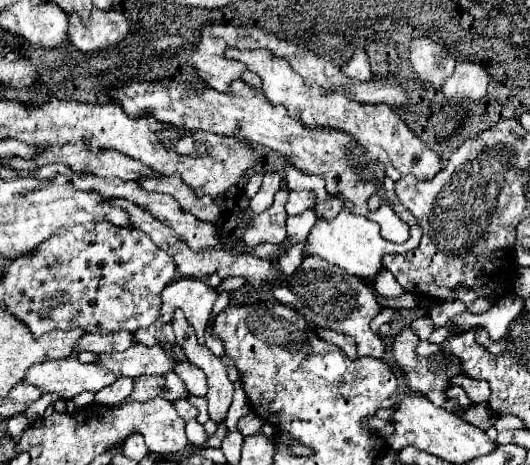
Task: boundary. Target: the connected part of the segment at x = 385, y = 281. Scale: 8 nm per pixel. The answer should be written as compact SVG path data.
M381 272L381 276L373 282L373 288L379 288L379 296L383 300L395 300L405 294L405 288L401 288L401 284L389 272Z

